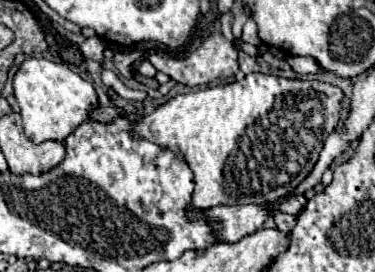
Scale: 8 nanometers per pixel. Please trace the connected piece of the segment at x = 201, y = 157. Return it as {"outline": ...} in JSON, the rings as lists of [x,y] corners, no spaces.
{"outline":[[[246,74],[242,80],[236,80],[230,84],[216,84],[216,86],[206,86],[206,88],[188,92],[188,94],[178,94],[172,100],[168,100],[166,104],[154,108],[154,112],[150,112],[148,116],[140,118],[134,126],[134,130],[138,136],[156,142],[162,148],[174,150],[182,160],[188,162],[190,170],[194,172],[194,180],[196,180],[192,206],[206,210],[206,208],[212,208],[218,204],[240,204],[240,206],[242,204],[262,204],[262,202],[270,202],[270,200],[276,200],[276,198],[292,192],[310,174],[310,170],[314,168],[314,164],[318,160],[318,150],[320,150],[320,146],[318,146],[318,102],[324,112],[322,130],[324,130],[324,136],[328,136],[336,128],[336,122],[340,120],[340,100],[342,100],[342,90],[332,84],[320,82],[320,80],[288,80],[288,78],[268,76],[268,74]]]}

